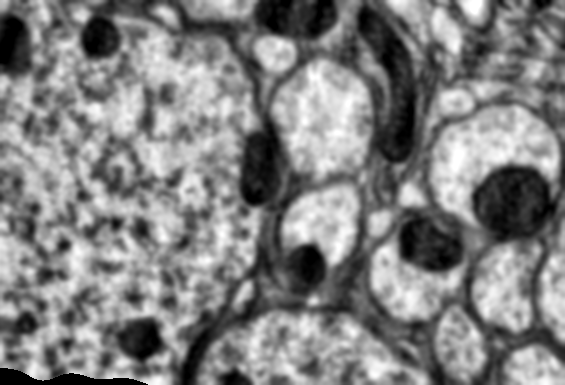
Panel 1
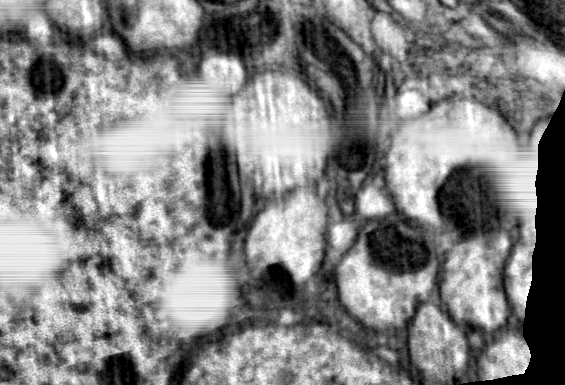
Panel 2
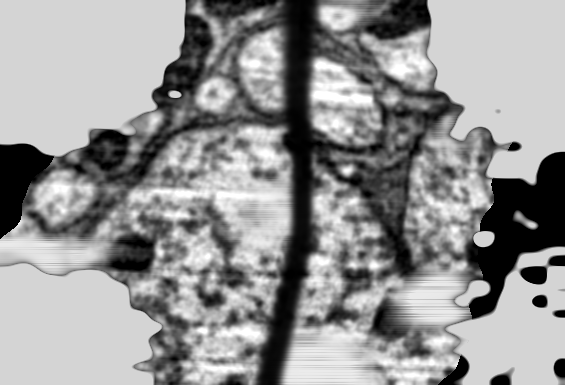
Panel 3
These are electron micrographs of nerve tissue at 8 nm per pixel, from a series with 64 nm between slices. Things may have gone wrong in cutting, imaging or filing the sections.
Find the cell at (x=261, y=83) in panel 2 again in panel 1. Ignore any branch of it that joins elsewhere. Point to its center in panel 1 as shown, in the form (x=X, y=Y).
(x=324, y=114)

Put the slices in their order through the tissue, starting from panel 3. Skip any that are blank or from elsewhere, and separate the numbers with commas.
3, 2, 1

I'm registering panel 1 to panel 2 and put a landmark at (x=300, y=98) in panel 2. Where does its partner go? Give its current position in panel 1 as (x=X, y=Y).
(x=350, y=82)

